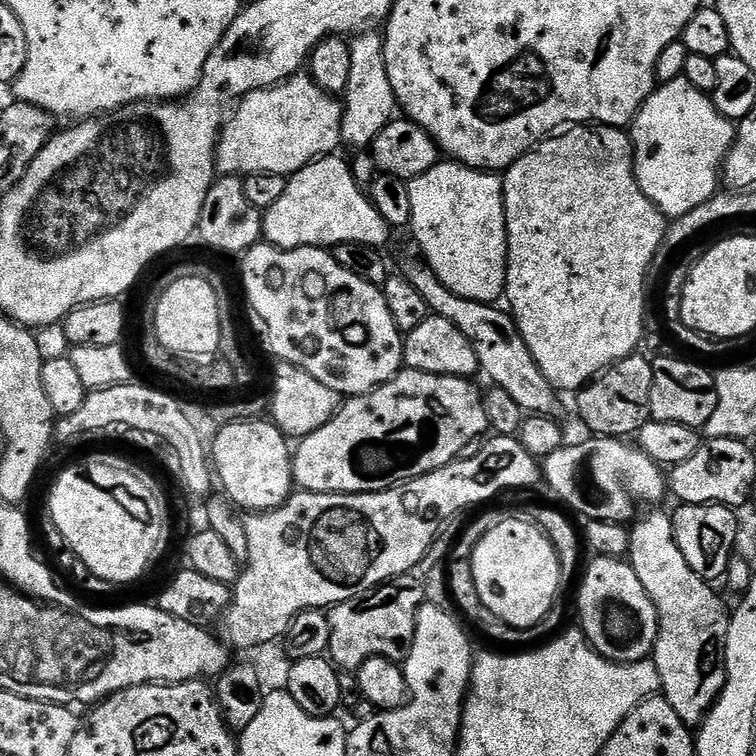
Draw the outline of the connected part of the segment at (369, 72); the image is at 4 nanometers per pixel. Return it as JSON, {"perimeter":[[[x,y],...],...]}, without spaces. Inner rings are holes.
{"perimeter":[[[361,31],[350,40],[350,82],[346,82],[346,90],[342,93],[344,113],[340,139],[352,150],[371,149],[374,138],[386,130],[398,112],[396,95],[390,86],[390,74],[386,74],[384,38],[379,31],[372,31]]]}

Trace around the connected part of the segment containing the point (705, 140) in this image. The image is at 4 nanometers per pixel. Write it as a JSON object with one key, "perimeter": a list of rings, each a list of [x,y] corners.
{"perimeter":[[[684,76],[653,88],[630,125],[632,168],[636,171],[636,181],[642,194],[654,202],[665,218],[690,214],[690,210],[711,200],[717,195],[716,183],[721,183],[724,160],[728,157],[732,143],[736,141],[736,129],[737,125],[727,120],[714,106],[711,95],[690,86]]]}

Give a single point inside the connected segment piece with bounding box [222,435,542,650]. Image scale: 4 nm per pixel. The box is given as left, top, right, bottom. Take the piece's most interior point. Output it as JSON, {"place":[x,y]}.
{"place":[318,549]}

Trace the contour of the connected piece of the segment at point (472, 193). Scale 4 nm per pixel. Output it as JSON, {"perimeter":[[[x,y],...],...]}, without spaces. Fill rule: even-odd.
{"perimeter":[[[437,162],[418,178],[408,181],[410,190],[410,233],[420,247],[419,255],[430,270],[454,294],[474,302],[496,304],[504,296],[508,265],[508,235],[504,209],[504,182],[495,172],[467,168],[455,162]]]}

